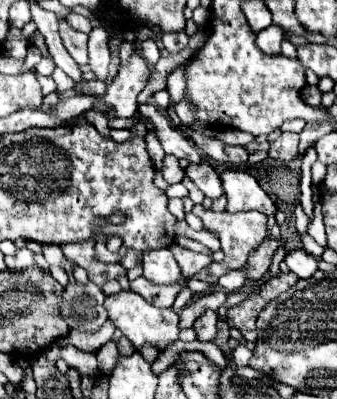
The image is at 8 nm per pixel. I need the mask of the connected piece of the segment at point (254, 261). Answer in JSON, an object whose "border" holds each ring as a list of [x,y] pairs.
{"border":[[[270,238],[270,240],[264,240],[262,248],[258,248],[254,254],[250,254],[250,258],[248,258],[248,276],[250,276],[252,280],[260,280],[260,278],[268,272],[268,268],[270,268],[270,258],[272,258],[274,250],[280,248],[282,244],[284,244],[282,240]]]}

